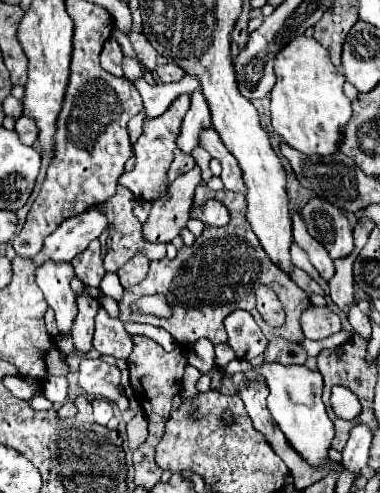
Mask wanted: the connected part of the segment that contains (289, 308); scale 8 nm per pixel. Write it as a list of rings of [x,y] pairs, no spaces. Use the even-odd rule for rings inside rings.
[[[206,185],[196,187],[194,195],[194,205],[202,207],[206,201],[216,199],[228,207],[230,221],[224,227],[212,227],[204,225],[204,231],[200,237],[196,237],[194,245],[184,245],[178,249],[178,255],[174,259],[160,259],[150,263],[148,277],[138,283],[136,287],[124,291],[122,301],[118,303],[120,307],[120,321],[122,323],[150,323],[166,329],[176,343],[184,347],[194,347],[198,339],[210,339],[212,345],[226,343],[226,331],[224,331],[224,317],[236,309],[246,309],[248,313],[254,315],[256,323],[260,325],[262,333],[266,335],[268,341],[272,341],[278,335],[284,335],[288,339],[298,341],[300,339],[300,313],[310,307],[308,295],[278,267],[270,261],[268,253],[262,249],[256,233],[252,231],[248,219],[246,219],[246,199],[240,193],[232,191],[210,191]],[[256,285],[272,285],[274,293],[278,295],[280,303],[284,305],[286,311],[286,325],[280,329],[274,329],[264,323],[256,309]],[[144,295],[164,295],[170,309],[172,317],[170,319],[156,319],[156,317],[138,317],[136,313],[130,311],[130,303],[136,301],[138,297]]]

